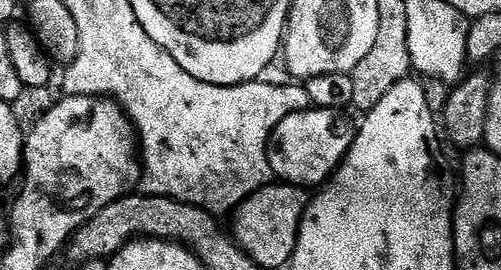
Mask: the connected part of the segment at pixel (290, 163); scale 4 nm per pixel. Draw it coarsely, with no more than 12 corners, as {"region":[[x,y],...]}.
{"region":[[343,111],[289,113],[267,142],[272,176],[326,184],[355,140]]}

